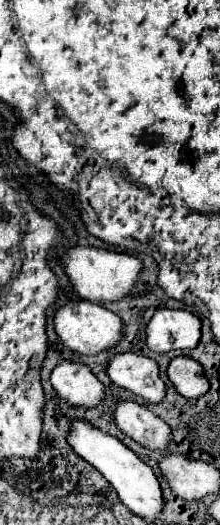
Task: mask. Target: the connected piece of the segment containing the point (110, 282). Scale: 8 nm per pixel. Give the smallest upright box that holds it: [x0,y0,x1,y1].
[61,246,143,304]

